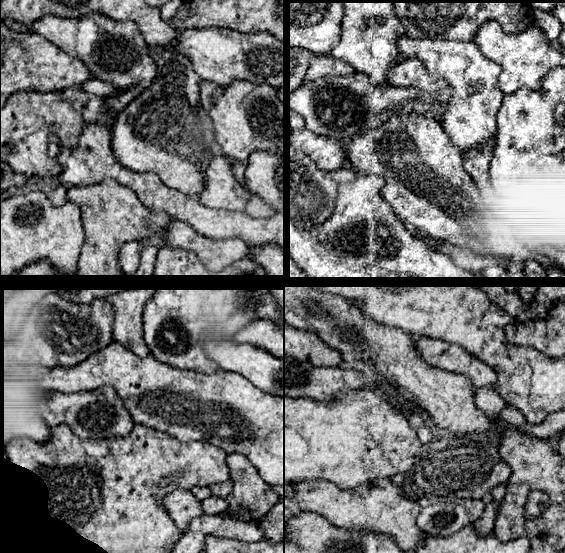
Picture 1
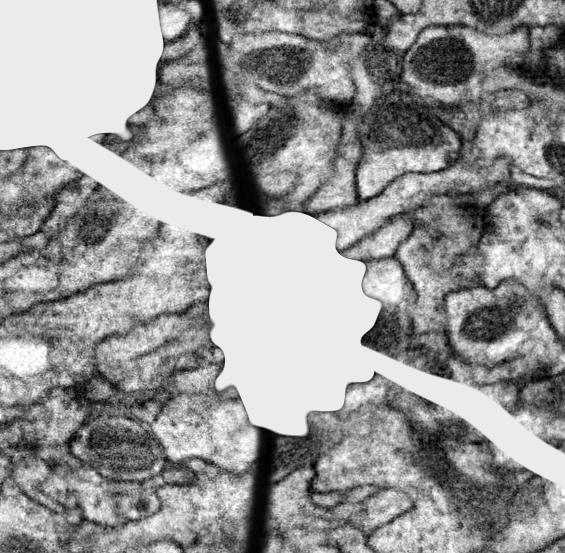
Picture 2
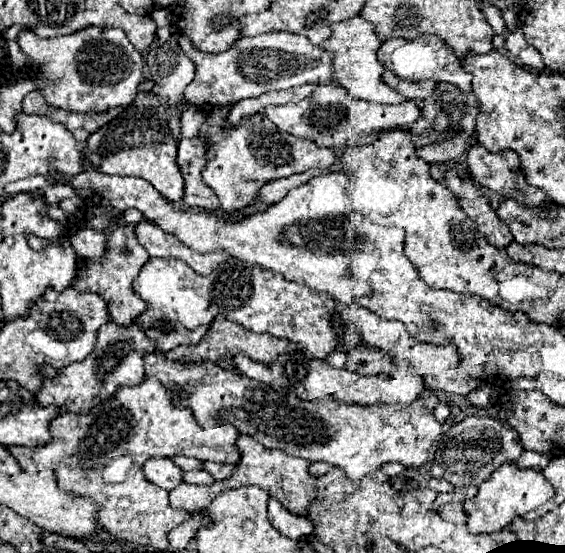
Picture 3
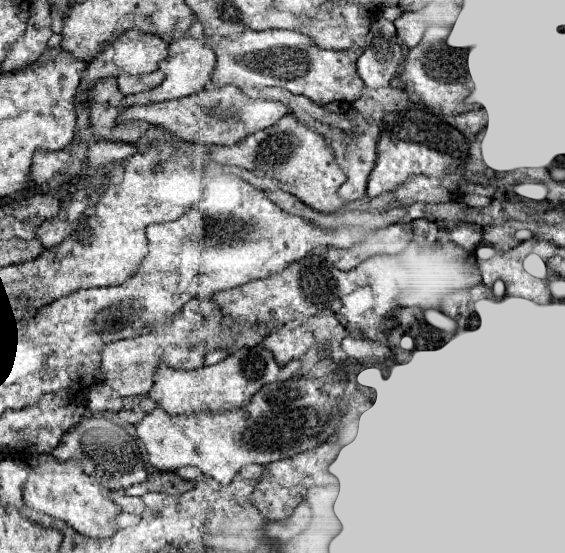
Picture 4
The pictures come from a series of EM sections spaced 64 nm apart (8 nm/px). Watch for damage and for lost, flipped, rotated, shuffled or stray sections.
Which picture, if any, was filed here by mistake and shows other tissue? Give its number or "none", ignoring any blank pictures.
none

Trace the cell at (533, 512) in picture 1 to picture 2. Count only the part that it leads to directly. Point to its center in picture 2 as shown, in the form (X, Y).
(31, 471)

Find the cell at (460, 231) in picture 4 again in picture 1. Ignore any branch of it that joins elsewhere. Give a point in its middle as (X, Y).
(130, 255)

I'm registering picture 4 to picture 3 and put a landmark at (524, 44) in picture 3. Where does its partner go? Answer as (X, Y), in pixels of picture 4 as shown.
(26, 41)

